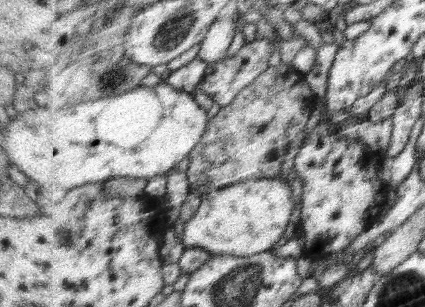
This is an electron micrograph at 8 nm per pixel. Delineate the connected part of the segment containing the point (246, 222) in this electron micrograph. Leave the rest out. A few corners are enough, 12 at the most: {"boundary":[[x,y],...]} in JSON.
{"boundary":[[288,180],[203,200],[182,242],[217,255],[274,250],[294,212]]}

